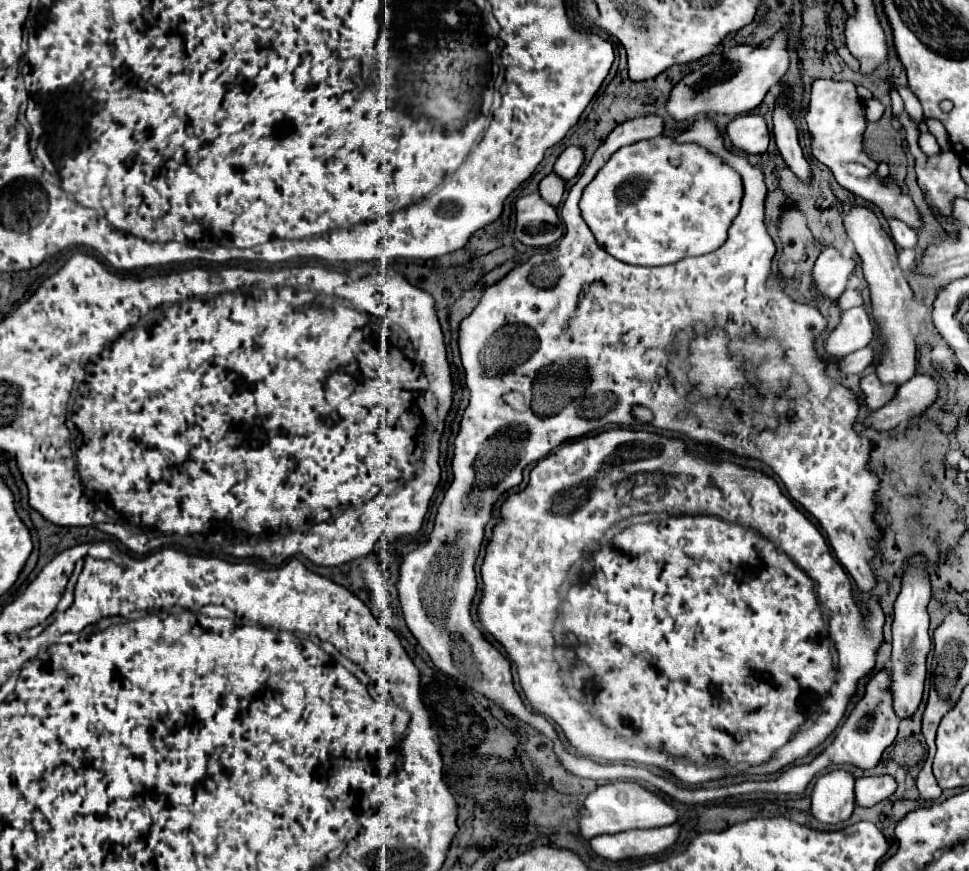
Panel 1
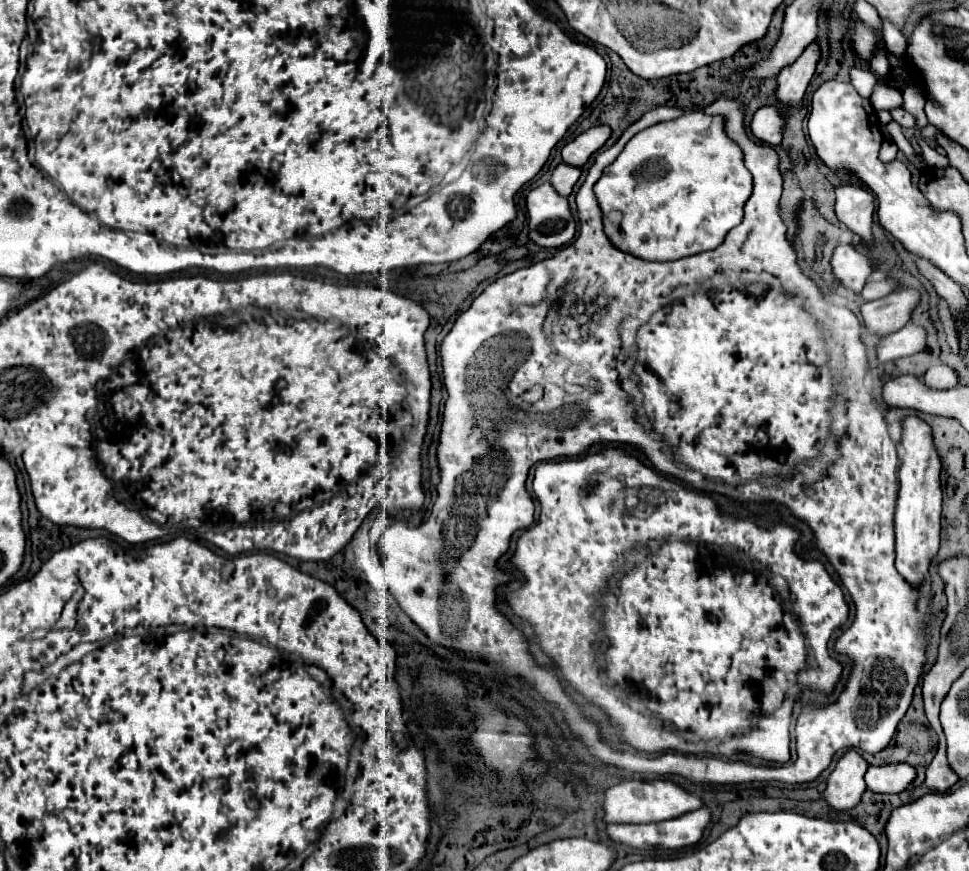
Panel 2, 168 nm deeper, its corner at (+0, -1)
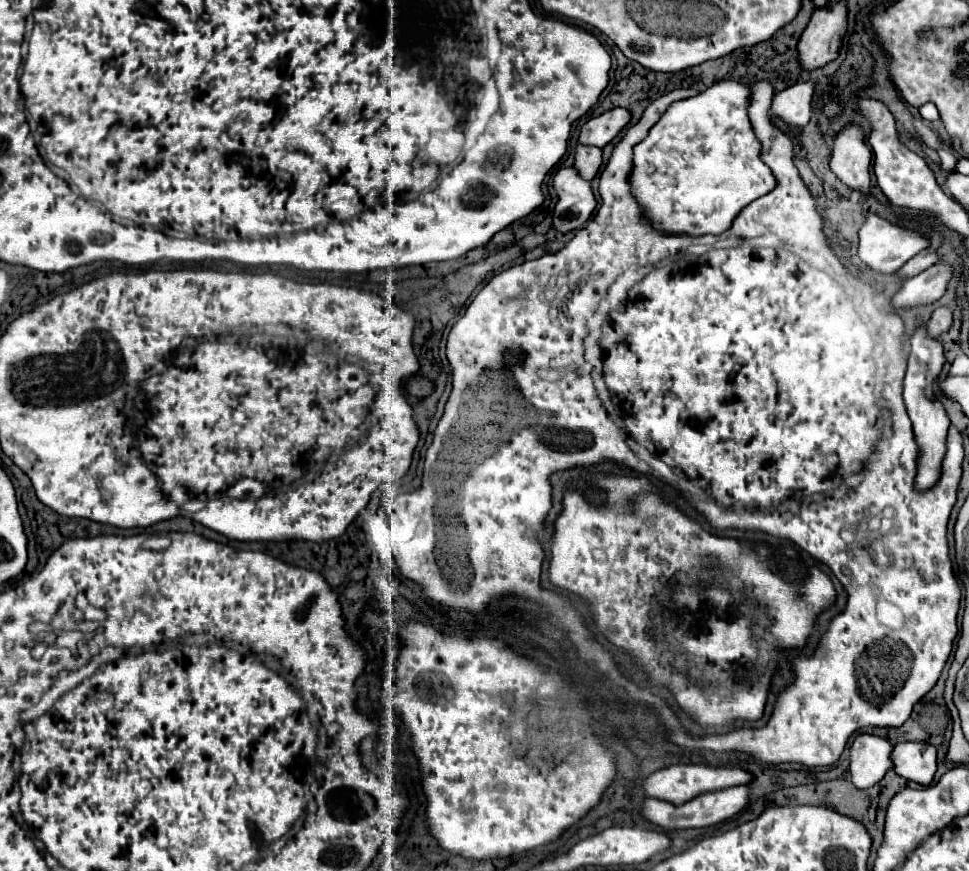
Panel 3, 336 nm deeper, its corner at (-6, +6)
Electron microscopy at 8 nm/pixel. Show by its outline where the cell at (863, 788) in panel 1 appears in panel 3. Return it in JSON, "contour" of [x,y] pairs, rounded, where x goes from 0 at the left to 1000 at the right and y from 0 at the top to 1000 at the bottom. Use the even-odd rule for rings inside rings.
{"contour":[[[928,852],[920,863],[922,886],[946,900],[961,900],[967,886],[967,861],[957,852]]]}

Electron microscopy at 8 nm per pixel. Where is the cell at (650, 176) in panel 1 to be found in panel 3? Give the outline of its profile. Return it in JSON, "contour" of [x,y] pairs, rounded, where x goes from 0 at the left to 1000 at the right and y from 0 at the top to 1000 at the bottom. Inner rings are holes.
{"contour":[[[759,92],[740,94],[715,113],[697,117],[670,149],[668,158],[653,170],[649,214],[653,227],[659,230],[664,248],[674,264],[680,264],[684,269],[705,269],[713,273],[744,269],[754,262],[756,250],[773,232],[798,218],[800,204],[783,181],[785,165],[781,163],[771,135],[771,113],[771,96]]]}

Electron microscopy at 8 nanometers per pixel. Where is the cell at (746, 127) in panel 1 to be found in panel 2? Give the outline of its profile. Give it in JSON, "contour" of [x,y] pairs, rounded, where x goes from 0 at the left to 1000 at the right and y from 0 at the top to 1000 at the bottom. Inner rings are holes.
{"contour":[[[792,121],[785,123],[777,137],[775,137],[775,150],[777,155],[794,166],[804,166],[808,160],[808,148],[810,148],[810,134],[806,132],[804,123]]]}

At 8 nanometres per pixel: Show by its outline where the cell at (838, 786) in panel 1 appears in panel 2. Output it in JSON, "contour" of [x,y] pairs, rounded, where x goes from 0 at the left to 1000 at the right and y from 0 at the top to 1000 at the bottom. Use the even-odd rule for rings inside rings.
{"contour":[[[880,860],[874,862],[866,871],[862,885],[853,897],[853,906],[849,910],[851,920],[862,929],[882,927],[895,906],[891,894],[895,883],[897,883],[897,876],[884,862]]]}

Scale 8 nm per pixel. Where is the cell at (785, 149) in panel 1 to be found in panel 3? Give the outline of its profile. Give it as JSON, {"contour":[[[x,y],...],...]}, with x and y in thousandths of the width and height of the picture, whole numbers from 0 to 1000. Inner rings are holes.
{"contour":[[[864,2],[858,11],[841,11],[822,51],[827,78],[839,83],[862,69],[868,44],[872,41],[872,30],[874,11],[870,2]]]}

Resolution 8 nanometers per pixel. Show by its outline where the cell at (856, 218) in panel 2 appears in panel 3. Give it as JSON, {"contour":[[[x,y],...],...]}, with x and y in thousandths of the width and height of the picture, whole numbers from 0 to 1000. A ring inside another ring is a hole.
{"contour":[[[874,145],[868,149],[860,168],[856,191],[872,214],[876,214],[880,220],[886,220],[893,230],[899,225],[897,188],[899,175],[891,165],[891,149],[886,145]]]}

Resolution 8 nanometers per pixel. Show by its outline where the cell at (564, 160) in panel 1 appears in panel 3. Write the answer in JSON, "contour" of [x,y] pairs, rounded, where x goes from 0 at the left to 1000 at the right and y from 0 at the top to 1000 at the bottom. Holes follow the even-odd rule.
{"contour":[[[633,124],[620,133],[610,135],[598,154],[598,165],[604,168],[616,168],[622,170],[624,165],[628,165],[641,149],[643,145],[649,140],[651,131],[645,124]]]}

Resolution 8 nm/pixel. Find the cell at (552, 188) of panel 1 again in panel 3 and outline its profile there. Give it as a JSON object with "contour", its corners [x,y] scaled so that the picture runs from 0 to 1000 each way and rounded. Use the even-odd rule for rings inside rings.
{"contour":[[[595,168],[591,191],[598,195],[600,204],[612,207],[620,191],[620,172],[614,168]]]}

